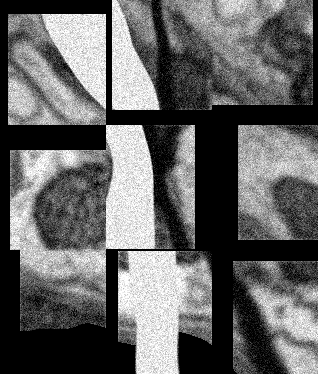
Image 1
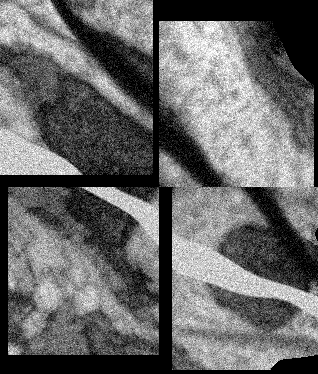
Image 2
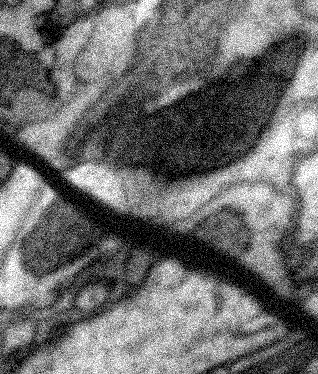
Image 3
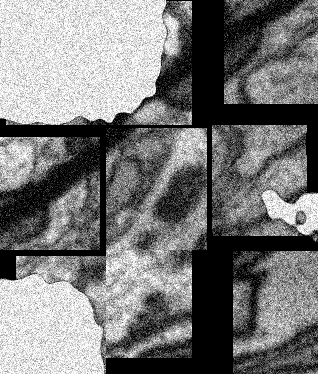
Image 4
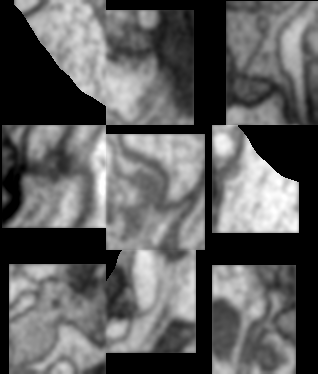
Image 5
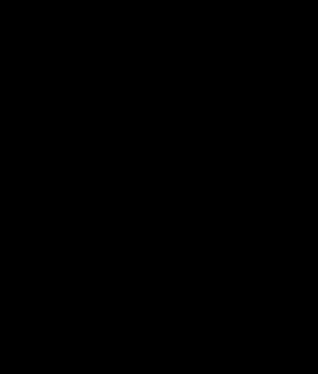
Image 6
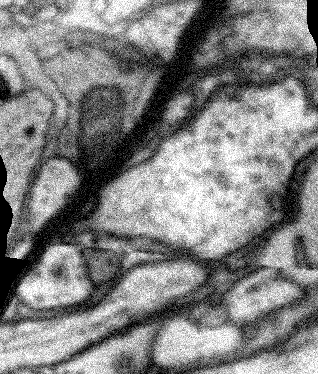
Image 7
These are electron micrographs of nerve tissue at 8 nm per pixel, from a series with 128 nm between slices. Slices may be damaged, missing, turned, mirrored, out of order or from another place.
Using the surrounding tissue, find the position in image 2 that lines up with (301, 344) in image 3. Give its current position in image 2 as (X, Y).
(251, 34)

